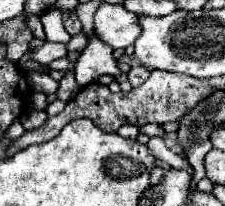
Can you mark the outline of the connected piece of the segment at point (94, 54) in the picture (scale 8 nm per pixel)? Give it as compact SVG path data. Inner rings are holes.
M86 36L88 44L84 48L84 52L80 54L74 72L76 72L76 82L80 86L88 86L92 82L96 82L100 76L110 74L118 78L118 84L122 86L122 92L128 93L132 90L132 86L128 84L126 76L118 70L116 66L116 58L112 56L112 48L108 48L104 42L100 42L96 36Z

